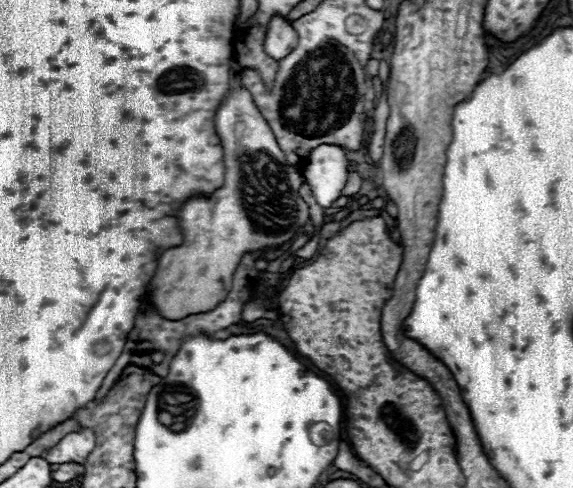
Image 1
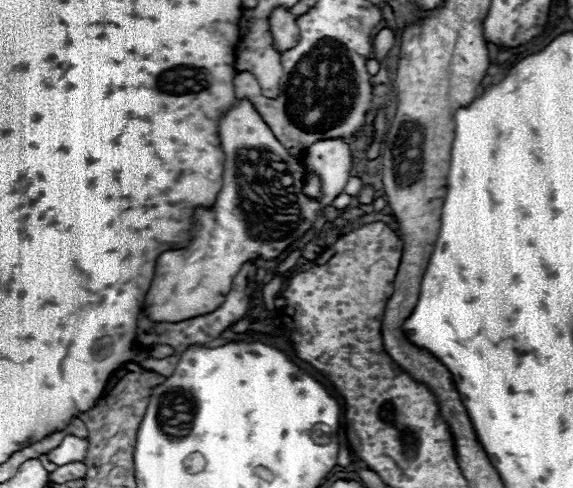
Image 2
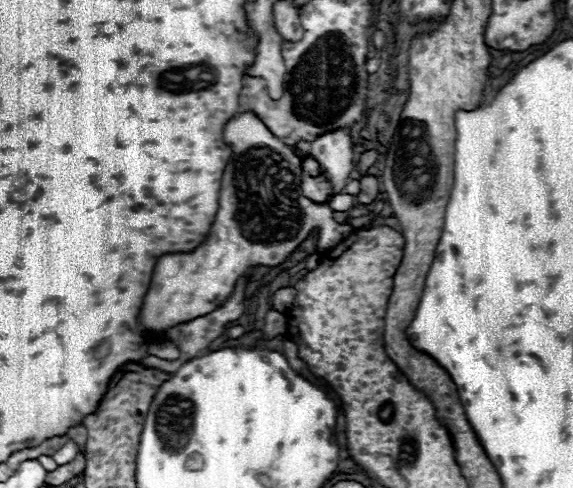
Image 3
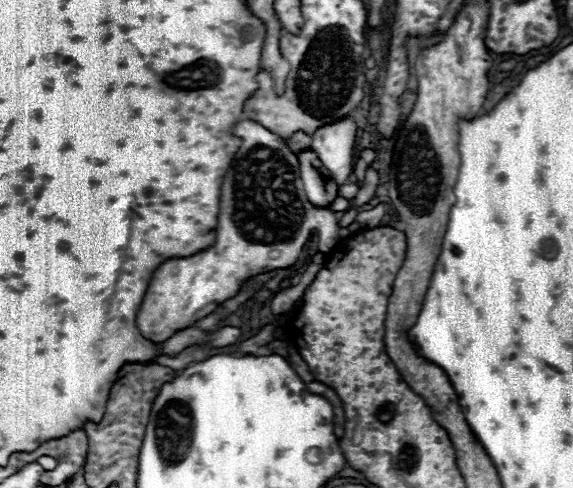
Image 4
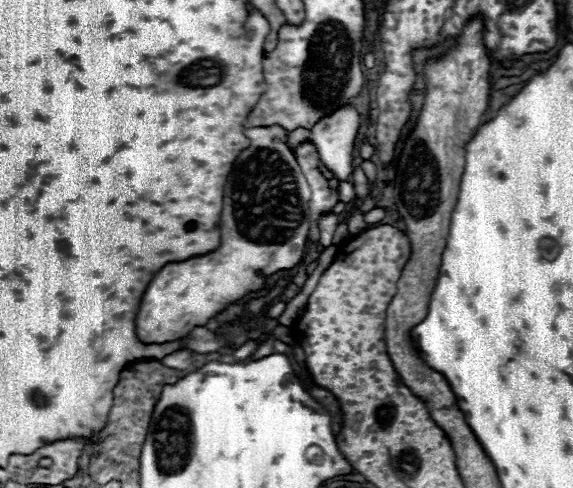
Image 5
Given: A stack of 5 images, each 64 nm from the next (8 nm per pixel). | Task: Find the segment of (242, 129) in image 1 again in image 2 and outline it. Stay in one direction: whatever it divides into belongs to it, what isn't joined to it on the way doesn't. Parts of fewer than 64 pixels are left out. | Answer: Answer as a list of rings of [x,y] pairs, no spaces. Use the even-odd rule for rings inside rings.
[[[238,100],[220,118],[220,140],[226,154],[224,160],[224,184],[212,208],[194,210],[192,242],[180,250],[164,252],[156,262],[156,272],[146,294],[146,314],[154,322],[180,322],[216,310],[232,288],[232,278],[238,274],[242,262],[252,258],[276,258],[286,246],[296,242],[314,224],[316,210],[324,210],[320,202],[302,194],[306,170],[288,154],[288,150],[276,140],[268,124],[256,114],[256,108],[248,100]]]

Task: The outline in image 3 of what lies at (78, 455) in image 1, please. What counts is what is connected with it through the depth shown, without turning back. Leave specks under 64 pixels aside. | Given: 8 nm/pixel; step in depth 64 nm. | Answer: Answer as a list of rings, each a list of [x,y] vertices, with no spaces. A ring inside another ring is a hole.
[[[68,440],[60,450],[56,450],[54,454],[52,454],[52,458],[54,458],[54,462],[56,464],[64,464],[64,462],[72,462],[72,458],[76,458],[76,454],[80,452],[80,448],[78,448],[78,444],[76,442],[72,442],[72,440]]]

